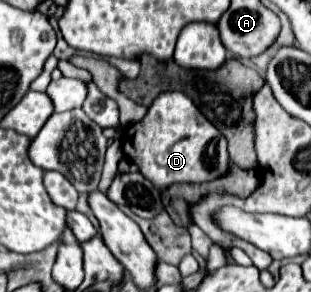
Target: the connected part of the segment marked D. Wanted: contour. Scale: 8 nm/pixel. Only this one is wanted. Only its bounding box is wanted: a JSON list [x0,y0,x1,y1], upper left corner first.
[122,92,230,190]

